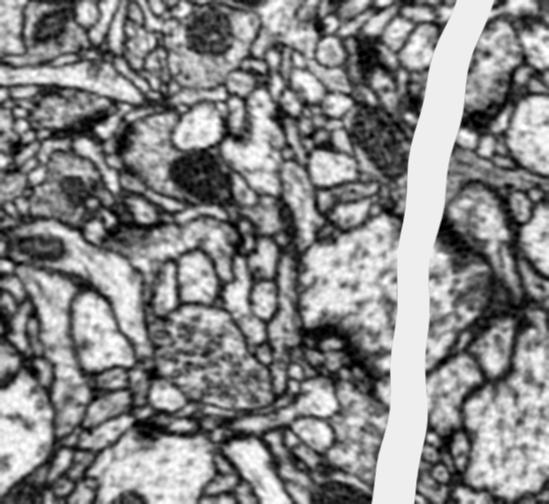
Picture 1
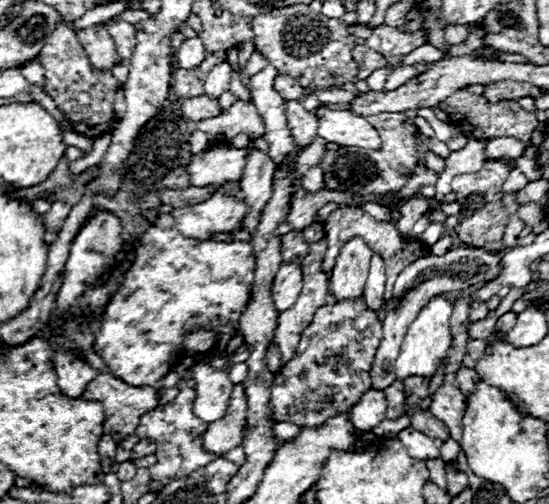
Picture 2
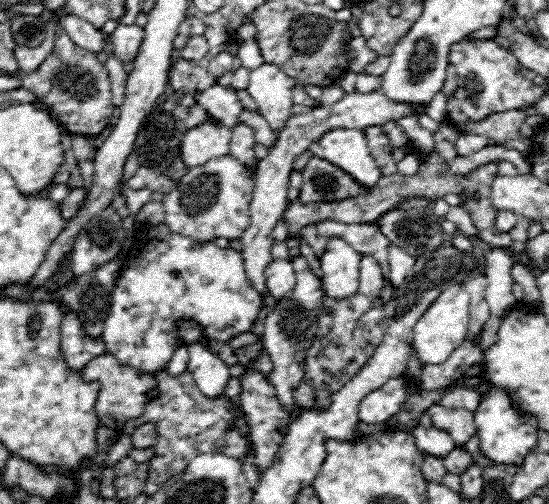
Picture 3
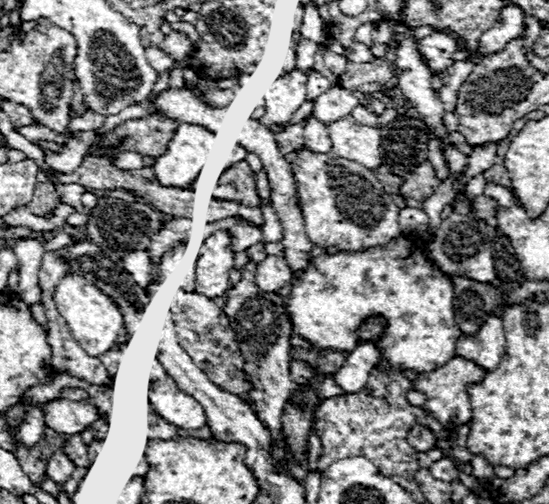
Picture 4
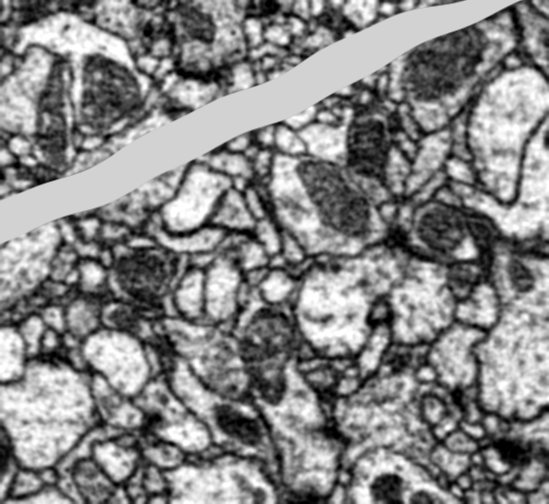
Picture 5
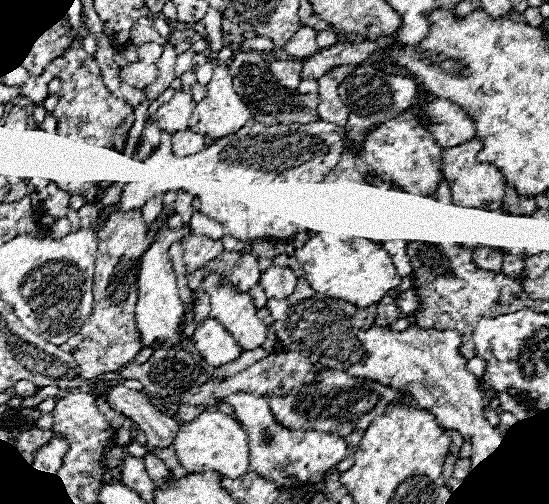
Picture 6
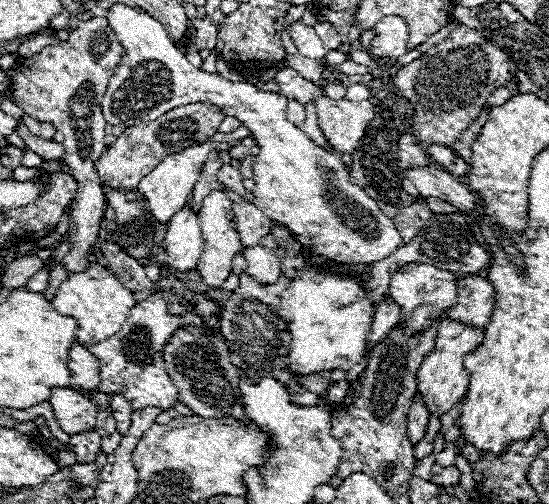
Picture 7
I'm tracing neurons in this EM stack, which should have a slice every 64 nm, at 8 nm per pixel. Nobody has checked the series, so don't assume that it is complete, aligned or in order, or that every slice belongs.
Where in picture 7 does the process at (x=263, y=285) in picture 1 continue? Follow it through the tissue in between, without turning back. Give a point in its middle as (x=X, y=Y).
(x=264, y=266)

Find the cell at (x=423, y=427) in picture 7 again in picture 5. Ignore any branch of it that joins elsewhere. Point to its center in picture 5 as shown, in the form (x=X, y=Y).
(x=434, y=411)

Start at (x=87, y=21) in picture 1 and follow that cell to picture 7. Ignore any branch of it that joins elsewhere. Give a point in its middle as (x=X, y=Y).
(x=307, y=188)

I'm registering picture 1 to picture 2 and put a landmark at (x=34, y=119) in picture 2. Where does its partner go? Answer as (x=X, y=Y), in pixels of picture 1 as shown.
(x=532, y=112)

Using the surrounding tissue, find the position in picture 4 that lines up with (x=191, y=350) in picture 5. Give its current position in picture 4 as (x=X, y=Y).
(x=183, y=318)

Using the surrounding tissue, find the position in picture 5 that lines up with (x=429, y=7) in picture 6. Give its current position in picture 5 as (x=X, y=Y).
(x=542, y=218)

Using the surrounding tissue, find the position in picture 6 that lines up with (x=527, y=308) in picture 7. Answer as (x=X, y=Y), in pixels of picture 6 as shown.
(x=480, y=85)

